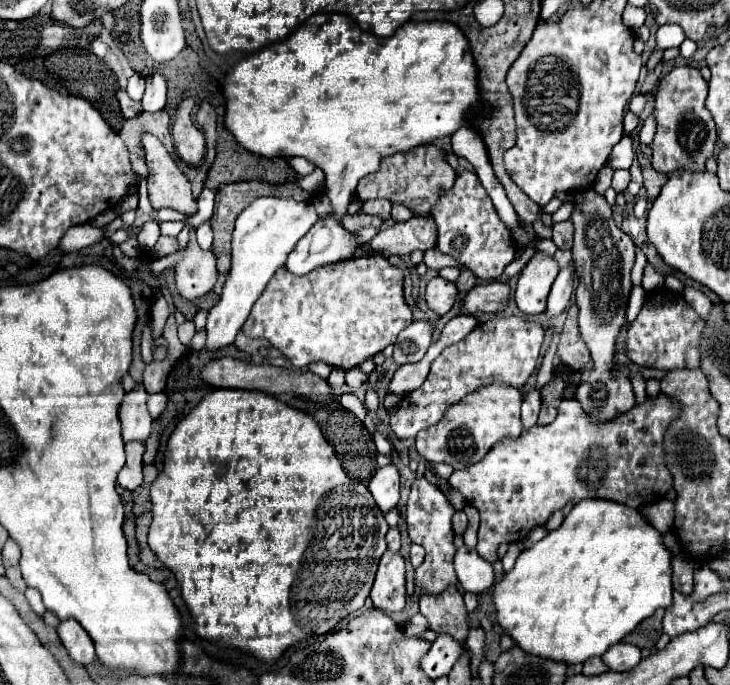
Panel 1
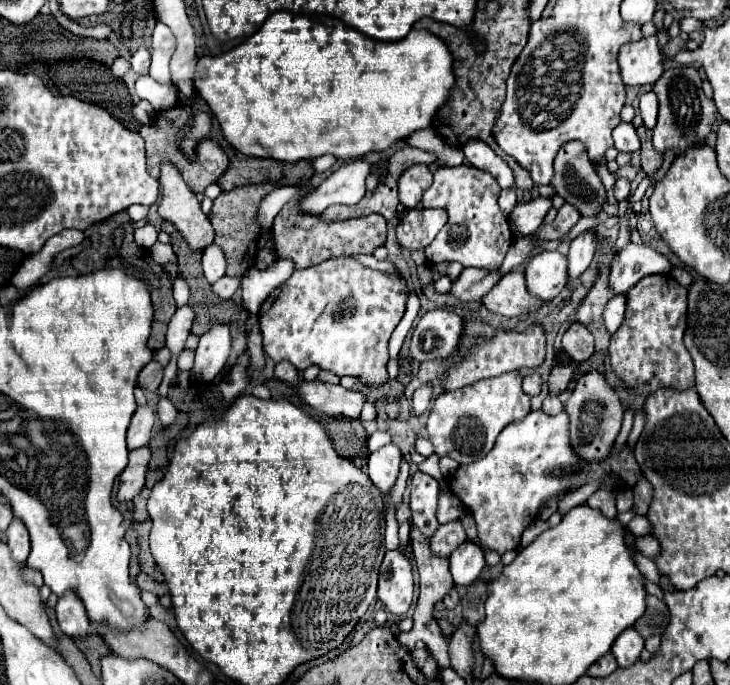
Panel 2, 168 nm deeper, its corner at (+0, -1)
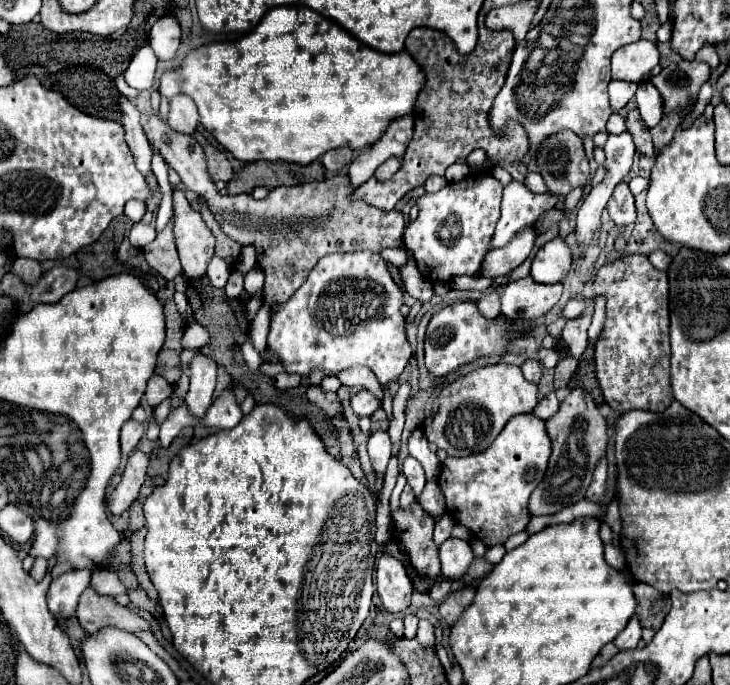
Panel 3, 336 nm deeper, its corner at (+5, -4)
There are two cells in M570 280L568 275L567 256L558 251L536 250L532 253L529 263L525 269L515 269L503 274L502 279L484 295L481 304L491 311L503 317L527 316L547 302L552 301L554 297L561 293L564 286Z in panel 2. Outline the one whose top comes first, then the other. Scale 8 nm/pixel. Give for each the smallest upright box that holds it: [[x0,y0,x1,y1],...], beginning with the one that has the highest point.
[[524,250,570,303],[481,269,546,317]]

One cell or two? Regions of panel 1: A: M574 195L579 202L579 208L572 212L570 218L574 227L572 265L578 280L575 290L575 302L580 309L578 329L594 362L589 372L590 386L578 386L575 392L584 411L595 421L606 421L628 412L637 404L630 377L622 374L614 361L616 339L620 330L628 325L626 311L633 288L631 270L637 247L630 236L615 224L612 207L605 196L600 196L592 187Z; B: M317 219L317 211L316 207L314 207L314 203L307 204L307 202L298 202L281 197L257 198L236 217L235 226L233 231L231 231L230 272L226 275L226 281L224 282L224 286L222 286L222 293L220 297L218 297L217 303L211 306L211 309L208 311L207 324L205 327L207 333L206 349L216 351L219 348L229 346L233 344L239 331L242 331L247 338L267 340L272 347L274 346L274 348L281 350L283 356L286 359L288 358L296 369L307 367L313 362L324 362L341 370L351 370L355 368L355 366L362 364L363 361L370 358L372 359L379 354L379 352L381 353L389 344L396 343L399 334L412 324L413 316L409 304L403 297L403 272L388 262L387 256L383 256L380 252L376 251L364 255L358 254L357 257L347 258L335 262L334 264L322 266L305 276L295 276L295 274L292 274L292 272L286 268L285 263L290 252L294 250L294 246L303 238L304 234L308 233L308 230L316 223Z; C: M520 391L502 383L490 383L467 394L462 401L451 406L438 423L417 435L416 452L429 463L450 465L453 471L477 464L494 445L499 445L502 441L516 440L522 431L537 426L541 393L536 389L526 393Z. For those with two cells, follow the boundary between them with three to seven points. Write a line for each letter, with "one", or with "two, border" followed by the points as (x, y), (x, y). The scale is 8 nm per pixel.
A: one
B: two, border (285, 265), (270, 278), (259, 297), (253, 303), (247, 318), (241, 325), (241, 330)
C: two, border (523, 393), (520, 406), (520, 423), (523, 430)

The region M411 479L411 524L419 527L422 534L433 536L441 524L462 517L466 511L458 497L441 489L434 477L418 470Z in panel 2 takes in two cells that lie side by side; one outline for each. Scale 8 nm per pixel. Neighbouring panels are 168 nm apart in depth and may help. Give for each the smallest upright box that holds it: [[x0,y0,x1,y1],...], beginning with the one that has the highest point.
[[409,471,441,536],[436,488,465,523]]

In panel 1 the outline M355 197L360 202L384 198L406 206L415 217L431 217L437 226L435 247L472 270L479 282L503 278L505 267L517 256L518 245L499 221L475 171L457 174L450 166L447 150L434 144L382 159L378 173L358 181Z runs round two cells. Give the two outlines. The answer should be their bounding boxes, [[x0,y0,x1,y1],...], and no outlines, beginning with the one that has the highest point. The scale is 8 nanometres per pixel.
[[356,144,457,217],[431,171,517,282]]

